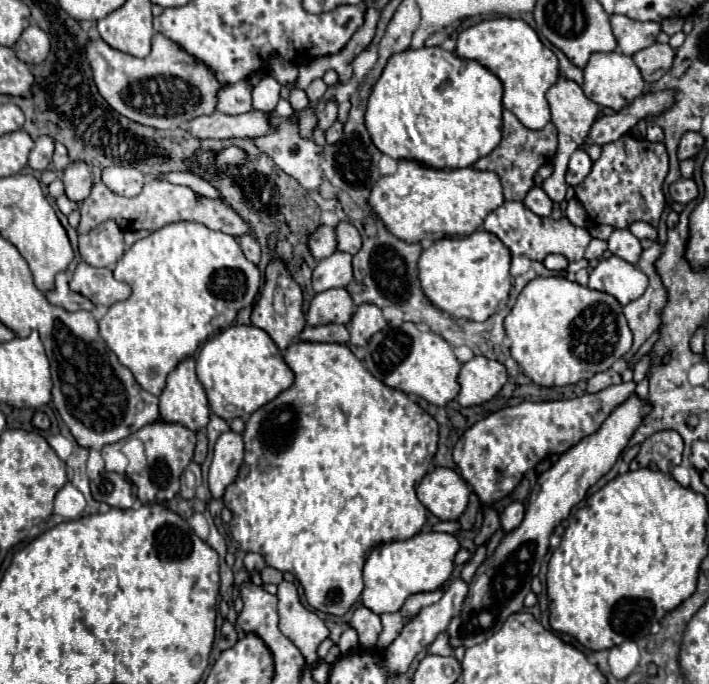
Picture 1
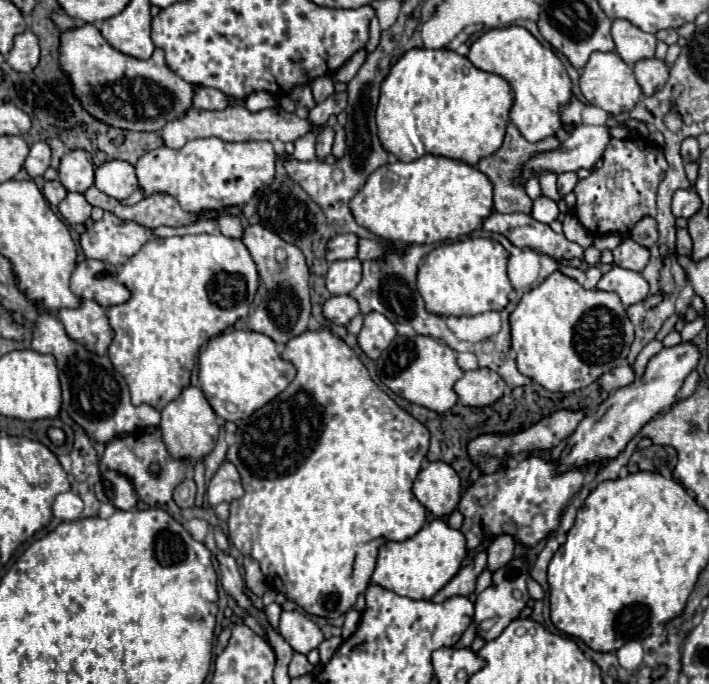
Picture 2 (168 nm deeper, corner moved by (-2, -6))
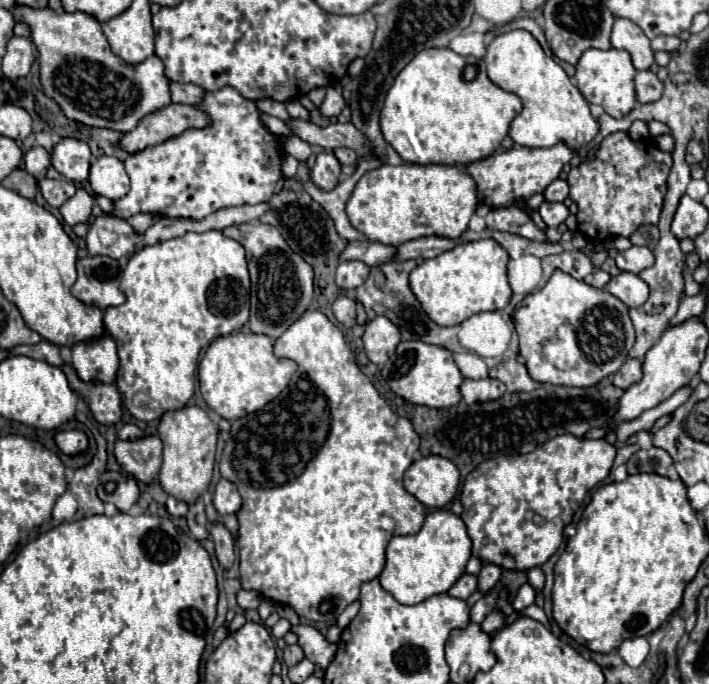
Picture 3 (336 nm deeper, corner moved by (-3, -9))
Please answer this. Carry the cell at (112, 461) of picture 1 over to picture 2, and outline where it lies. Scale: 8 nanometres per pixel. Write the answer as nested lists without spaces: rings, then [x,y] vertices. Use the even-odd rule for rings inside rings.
[[[146,427],[146,429],[140,429],[140,431],[134,431],[134,433],[126,435],[122,439],[110,441],[106,445],[106,451],[104,451],[104,457],[102,457],[100,465],[126,475],[132,481],[138,497],[144,503],[148,503],[150,507],[160,507],[160,505],[168,503],[172,499],[172,493],[174,493],[176,485],[188,473],[188,463],[186,461],[176,461],[168,455],[158,427]]]

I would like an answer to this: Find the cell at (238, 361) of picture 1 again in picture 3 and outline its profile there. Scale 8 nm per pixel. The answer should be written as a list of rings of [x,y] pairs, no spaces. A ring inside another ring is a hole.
[[[235,332],[215,338],[199,362],[199,386],[207,406],[225,420],[243,418],[261,410],[289,384],[297,364],[273,354],[273,340],[263,334]]]

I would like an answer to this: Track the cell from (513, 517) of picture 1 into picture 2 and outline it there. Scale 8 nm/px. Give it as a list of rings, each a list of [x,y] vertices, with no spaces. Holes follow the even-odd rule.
[[[500,535],[496,537],[488,549],[486,549],[486,555],[488,555],[488,569],[494,573],[498,571],[500,567],[508,565],[512,561],[512,555],[514,555],[514,539],[510,535]]]

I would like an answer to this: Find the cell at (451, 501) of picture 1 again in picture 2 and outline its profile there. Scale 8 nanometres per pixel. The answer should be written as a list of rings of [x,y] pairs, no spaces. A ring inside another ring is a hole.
[[[430,461],[414,479],[412,491],[416,499],[436,517],[450,515],[462,493],[458,473],[444,461]]]

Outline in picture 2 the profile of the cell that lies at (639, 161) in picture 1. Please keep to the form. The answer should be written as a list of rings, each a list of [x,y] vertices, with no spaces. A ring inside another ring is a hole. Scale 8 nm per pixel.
[[[642,137],[610,139],[600,167],[592,169],[588,177],[578,179],[574,187],[576,217],[590,235],[628,233],[642,217],[656,215],[656,191],[664,179],[668,163],[660,147]]]

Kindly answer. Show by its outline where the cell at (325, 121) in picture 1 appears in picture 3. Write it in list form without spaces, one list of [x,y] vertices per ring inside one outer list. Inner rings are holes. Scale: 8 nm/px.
[[[323,150],[317,154],[317,162],[311,170],[311,180],[323,188],[323,190],[331,190],[341,176],[341,164],[337,162],[335,154],[329,150]]]

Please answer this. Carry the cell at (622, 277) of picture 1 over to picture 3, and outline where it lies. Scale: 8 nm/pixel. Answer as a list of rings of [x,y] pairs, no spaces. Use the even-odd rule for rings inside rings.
[[[621,272],[619,276],[613,276],[605,290],[617,296],[629,308],[641,306],[649,298],[649,286],[637,274],[631,272]]]

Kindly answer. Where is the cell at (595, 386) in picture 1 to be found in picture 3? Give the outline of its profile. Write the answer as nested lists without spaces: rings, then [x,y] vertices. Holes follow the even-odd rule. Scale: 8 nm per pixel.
[[[627,360],[617,374],[613,374],[613,386],[625,390],[641,380],[641,362],[639,360]]]

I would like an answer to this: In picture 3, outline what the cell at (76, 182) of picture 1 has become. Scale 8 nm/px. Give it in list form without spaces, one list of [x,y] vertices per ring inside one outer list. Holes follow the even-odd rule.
[[[63,138],[53,148],[53,168],[65,176],[69,182],[85,182],[89,178],[91,150],[85,142],[75,138]]]

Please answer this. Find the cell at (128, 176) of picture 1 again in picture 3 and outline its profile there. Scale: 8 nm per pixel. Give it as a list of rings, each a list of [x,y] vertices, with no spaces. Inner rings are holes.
[[[101,156],[93,160],[89,172],[89,184],[97,196],[119,200],[129,192],[129,176],[119,158]]]

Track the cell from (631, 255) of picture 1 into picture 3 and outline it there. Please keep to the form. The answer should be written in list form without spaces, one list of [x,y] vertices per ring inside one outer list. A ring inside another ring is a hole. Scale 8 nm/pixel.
[[[631,246],[629,250],[619,252],[617,258],[615,258],[615,262],[617,262],[619,270],[639,274],[641,270],[653,266],[655,258],[653,258],[653,252],[649,248],[645,248],[645,246]]]

